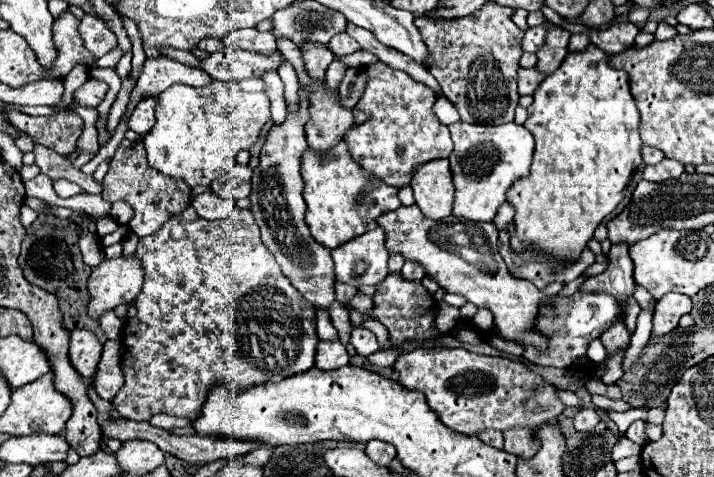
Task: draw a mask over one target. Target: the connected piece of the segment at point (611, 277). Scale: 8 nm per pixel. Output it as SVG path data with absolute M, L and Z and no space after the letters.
M628 242L612 244L608 254L608 260L610 260L608 268L600 276L588 278L580 290L612 294L616 296L618 302L622 302L622 308L624 308L624 302L628 300L628 296L634 294L634 278L632 278L634 264L628 254L628 246L630 246Z

